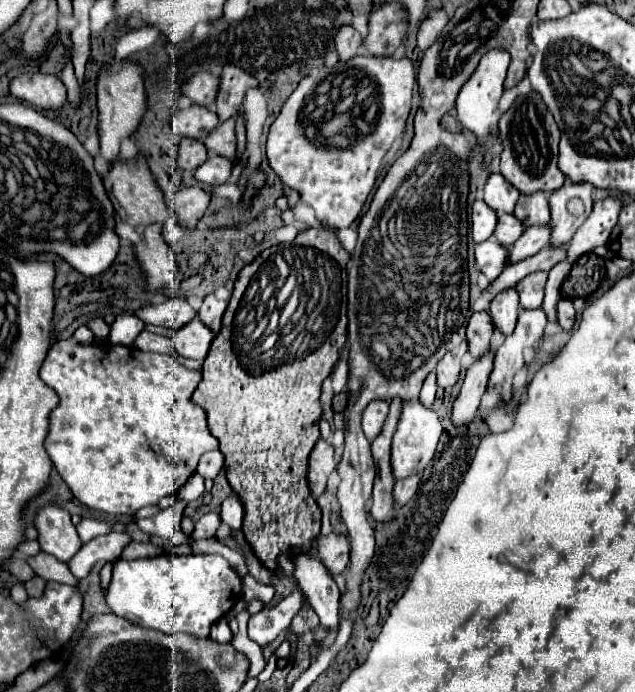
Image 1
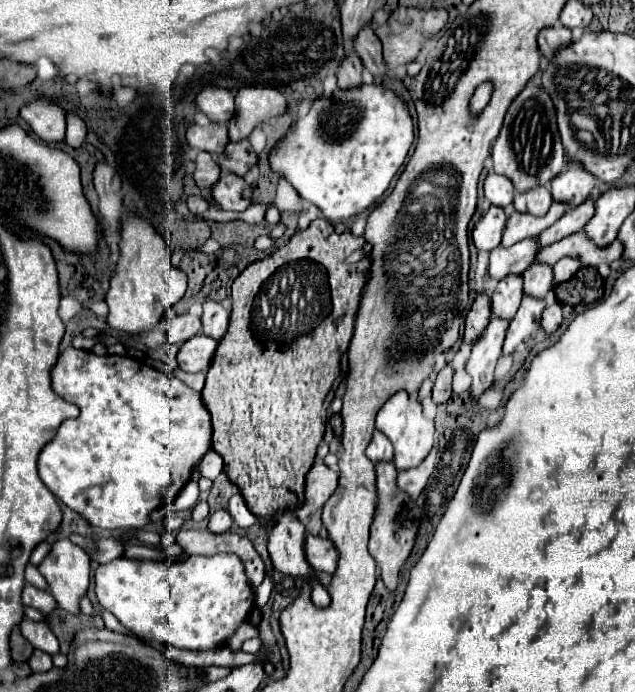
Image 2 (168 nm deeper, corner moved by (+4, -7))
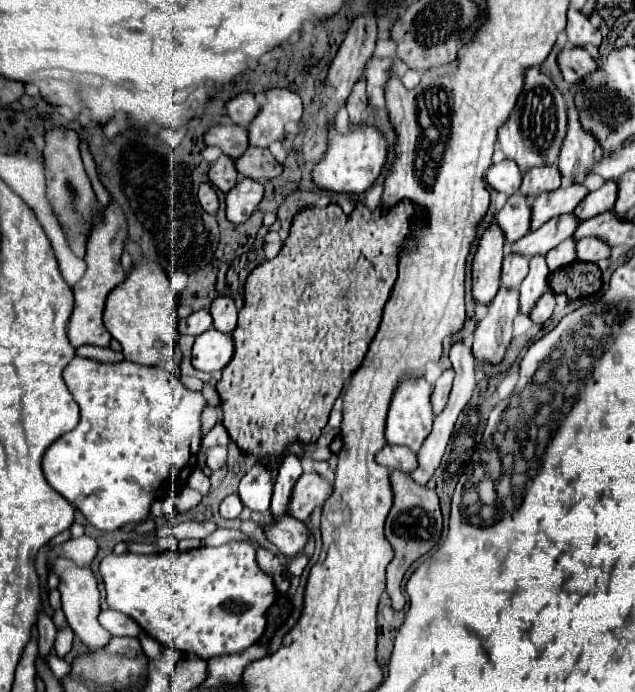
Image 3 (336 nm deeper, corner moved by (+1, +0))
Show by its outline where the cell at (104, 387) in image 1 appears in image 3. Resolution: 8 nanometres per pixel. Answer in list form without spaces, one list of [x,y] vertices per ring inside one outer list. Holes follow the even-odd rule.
[[[76,356],[64,368],[62,378],[80,406],[80,422],[46,450],[42,470],[48,484],[98,530],[110,532],[124,524],[146,520],[150,516],[150,504],[156,500],[156,484],[174,484],[178,480],[184,488],[188,476],[196,468],[200,450],[200,412],[206,406],[204,396],[188,390],[164,368],[144,368],[126,360],[120,364],[98,364]]]

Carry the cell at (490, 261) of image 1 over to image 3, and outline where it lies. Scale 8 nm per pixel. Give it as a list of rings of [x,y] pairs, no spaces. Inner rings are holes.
[[[576,214],[556,216],[542,228],[530,232],[524,240],[518,240],[516,244],[512,244],[512,250],[524,252],[528,258],[534,254],[546,254],[552,248],[556,248],[562,240],[574,236],[574,232],[580,224],[582,224],[582,220],[578,220]]]

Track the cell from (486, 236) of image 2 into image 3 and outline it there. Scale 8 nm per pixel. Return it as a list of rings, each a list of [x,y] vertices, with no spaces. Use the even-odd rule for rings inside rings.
[[[520,192],[508,198],[506,206],[496,214],[496,222],[504,230],[508,242],[524,238],[530,232],[530,220],[532,220],[532,208],[528,204],[528,198]]]

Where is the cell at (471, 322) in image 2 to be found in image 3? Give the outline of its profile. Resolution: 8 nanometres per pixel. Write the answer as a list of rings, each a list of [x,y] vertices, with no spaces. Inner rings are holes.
[[[490,224],[480,236],[478,250],[472,260],[472,294],[476,302],[490,304],[500,288],[504,242],[506,238],[498,224]]]

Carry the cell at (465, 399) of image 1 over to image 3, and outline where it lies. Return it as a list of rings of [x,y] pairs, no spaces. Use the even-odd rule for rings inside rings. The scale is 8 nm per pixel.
[[[500,288],[494,300],[488,304],[488,314],[478,322],[474,332],[474,356],[488,358],[488,362],[498,364],[512,340],[512,320],[516,318],[518,290]]]

